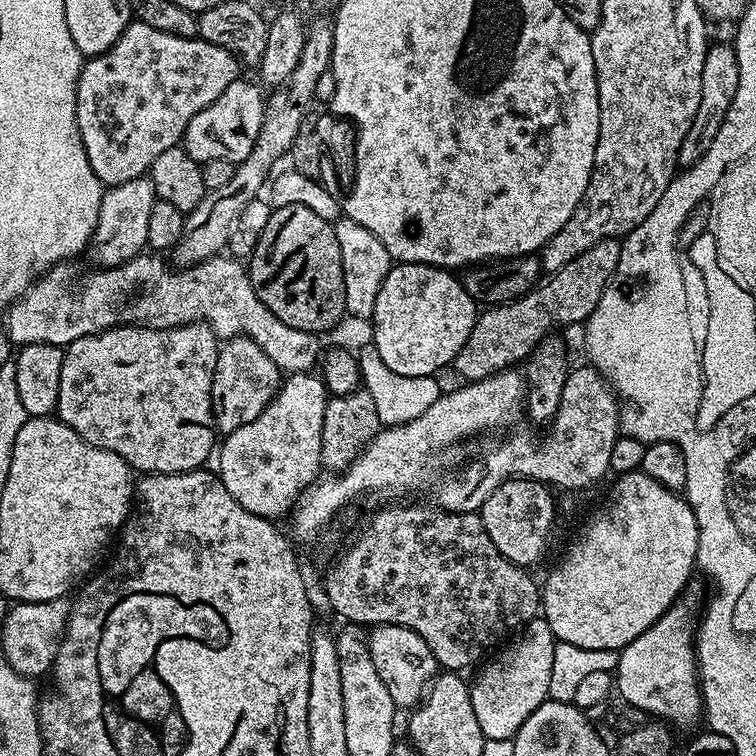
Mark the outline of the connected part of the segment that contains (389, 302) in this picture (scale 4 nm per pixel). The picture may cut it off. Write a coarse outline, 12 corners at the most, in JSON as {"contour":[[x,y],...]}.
{"contour":[[393,263],[371,343],[394,374],[437,375],[478,305],[446,268]]}

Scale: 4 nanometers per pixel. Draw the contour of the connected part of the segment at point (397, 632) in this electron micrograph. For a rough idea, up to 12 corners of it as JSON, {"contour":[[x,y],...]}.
{"contour":[[406,626],[367,633],[378,678],[397,709],[423,701],[438,672]]}

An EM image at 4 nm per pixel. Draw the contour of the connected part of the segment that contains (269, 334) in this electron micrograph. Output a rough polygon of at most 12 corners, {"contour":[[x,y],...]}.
{"contour":[[228,254],[48,269],[3,313],[13,345],[208,324],[281,373],[317,363]]}

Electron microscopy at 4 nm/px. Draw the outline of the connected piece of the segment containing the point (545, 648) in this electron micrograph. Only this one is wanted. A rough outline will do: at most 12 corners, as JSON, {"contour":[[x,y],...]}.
{"contour":[[542,618],[471,677],[485,740],[549,699],[558,643]]}

